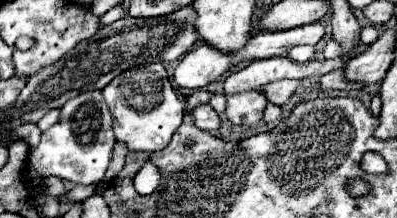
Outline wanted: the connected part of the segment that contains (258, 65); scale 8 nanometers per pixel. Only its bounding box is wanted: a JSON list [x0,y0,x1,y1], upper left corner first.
[225,56,345,94]

